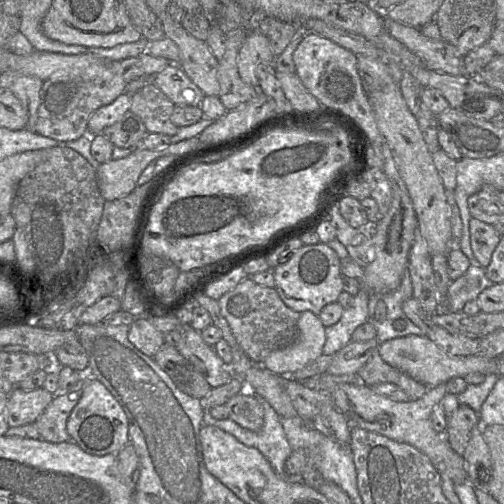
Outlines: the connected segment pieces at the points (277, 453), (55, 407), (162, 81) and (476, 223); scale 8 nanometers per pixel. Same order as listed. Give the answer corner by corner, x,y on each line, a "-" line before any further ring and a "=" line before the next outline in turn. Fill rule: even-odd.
259,398
264,411
264,424
259,431
251,431
241,427
239,424
230,418
224,420
217,420
213,418
209,409
204,409
203,425
212,425
222,429
225,432
232,434
238,441
249,447
258,449
269,461
274,472
283,480
290,483
301,483
303,479
300,475
288,475
284,471
284,465
287,458
293,451
284,433
281,418
274,411
273,407
265,399
=
81,374
81,380
73,387
72,391
59,391
54,395
52,402
35,421
35,426
43,440
51,443
70,441
66,424
73,408
82,397
83,389
84,374
=
170,64
164,70
153,76
152,82
175,105
200,107
204,94
192,82
181,66
=
471,218
470,239
473,255
484,268
489,266
493,253
500,243
501,236
493,225

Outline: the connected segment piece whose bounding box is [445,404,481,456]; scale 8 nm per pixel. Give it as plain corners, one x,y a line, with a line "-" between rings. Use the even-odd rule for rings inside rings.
459,404
457,410
449,417
445,431
447,440
456,453
464,456
472,430
479,424
481,424
480,414
467,405

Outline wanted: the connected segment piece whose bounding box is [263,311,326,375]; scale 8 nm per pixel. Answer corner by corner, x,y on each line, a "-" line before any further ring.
311,311
300,313
298,334
291,344
271,352
263,366
278,375
291,375
323,355
326,331
319,315

